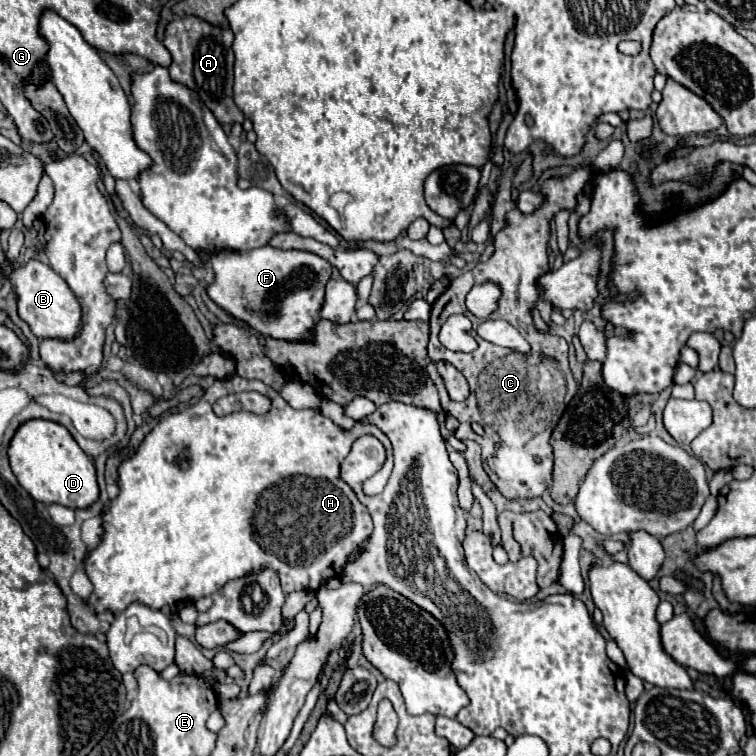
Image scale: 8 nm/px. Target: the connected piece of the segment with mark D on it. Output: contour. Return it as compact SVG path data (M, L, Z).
M50 420L24 422L10 442L8 458L20 486L30 496L34 496L34 500L46 506L62 504L68 508L88 508L100 496L92 458L76 444L72 434L56 422Z

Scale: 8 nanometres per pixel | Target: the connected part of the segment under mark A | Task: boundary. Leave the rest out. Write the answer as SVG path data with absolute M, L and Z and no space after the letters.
M196 16L174 18L168 24L164 38L164 46L172 54L170 78L190 88L200 98L200 102L216 116L220 124L244 122L242 110L232 100L232 84L234 84L232 42L234 42L234 34L228 28L212 26L210 22Z

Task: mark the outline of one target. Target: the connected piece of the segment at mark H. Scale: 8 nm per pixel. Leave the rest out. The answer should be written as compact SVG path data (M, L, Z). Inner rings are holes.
M232 376L232 378L224 378L224 380L216 380L200 398L198 404L186 408L184 412L178 414L170 414L166 416L140 444L138 452L124 460L120 466L120 478L118 478L118 486L120 486L120 494L112 500L112 508L108 512L104 512L104 538L102 544L92 550L86 558L86 574L90 578L90 582L94 584L94 592L90 594L90 604L94 606L94 610L100 614L104 610L112 610L112 612L122 612L124 608L128 608L132 602L142 602L146 606L150 606L152 610L160 610L162 606L172 606L178 604L180 600L190 600L196 602L202 596L212 596L216 590L220 590L228 580L236 580L242 578L250 572L260 572L264 568L272 568L282 582L282 590L284 594L290 594L294 590L310 590L316 592L328 578L338 578L344 570L344 564L348 562L350 554L354 554L372 534L372 518L368 508L364 508L364 504L360 504L360 500L356 498L356 494L352 492L350 486L346 486L346 482L340 478L340 464L346 458L346 454L350 452L350 446L356 438L360 438L362 434L372 434L376 436L384 446L386 446L386 460L382 468L371 478L367 479L363 484L363 491L368 496L380 494L386 486L386 482L390 478L393 469L393 449L392 444L384 432L380 432L380 428L376 428L374 424L362 424L356 422L350 430L342 430L340 426L336 426L332 420L328 420L326 416L322 416L318 410L294 410L272 386L260 382L260 380L246 380L240 376ZM244 390L256 390L264 396L268 396L272 400L272 408L268 410L266 416L258 416L258 414L250 414L250 412L236 412L230 416L214 416L212 412L212 404L226 394L232 392L244 392Z

